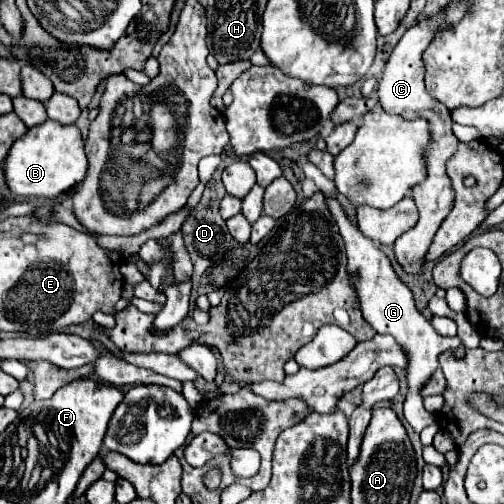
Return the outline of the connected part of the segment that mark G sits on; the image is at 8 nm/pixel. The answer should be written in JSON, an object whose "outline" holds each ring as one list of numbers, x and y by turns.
{"outline":[[326,199,334,219,338,221,340,233,346,241,346,253,348,253,348,271,350,273,358,273,358,281,356,281,356,291,358,291,358,299,360,299,360,309,364,319,372,325,372,329,380,335,392,335,396,339,396,343,404,349,406,359,408,359,408,367,406,367,406,379,408,379,408,395,404,399,404,417,406,421,412,425,414,431,422,431,428,425,438,423,438,417,430,411,424,409,424,399,422,399,422,387,426,387,430,375,436,371,438,367,438,355,448,351,448,349,456,349,460,347,460,339,458,337,444,337,440,333,434,331,434,327,430,325,428,319,424,319,424,315,416,309,412,291,400,281,400,277,394,273,394,267,390,263,390,259,372,243,372,239,366,239,358,227,354,227,340,203,336,199]]}

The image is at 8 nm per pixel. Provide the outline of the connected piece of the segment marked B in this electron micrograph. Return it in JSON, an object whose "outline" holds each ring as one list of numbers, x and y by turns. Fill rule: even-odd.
{"outline":[[54,93,46,103,48,121,28,129,28,133,16,139,4,161,4,175,10,191,20,197,56,197,74,185,78,185,88,169,82,135,74,123,80,117,80,107,74,97],[58,121,58,123,56,123],[62,123,62,125,60,125]]}

